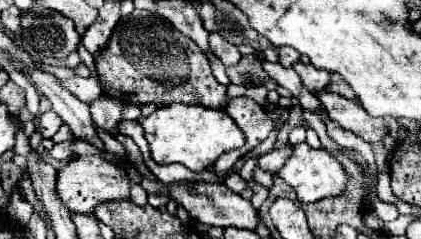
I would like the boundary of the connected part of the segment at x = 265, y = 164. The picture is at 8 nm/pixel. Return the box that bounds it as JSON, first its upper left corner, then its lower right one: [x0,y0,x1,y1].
[259,146,291,174]

